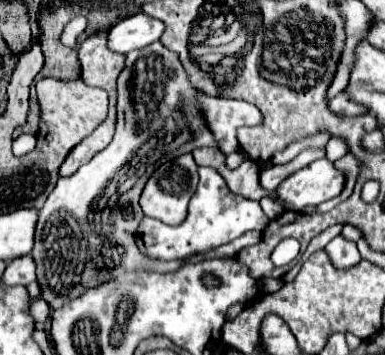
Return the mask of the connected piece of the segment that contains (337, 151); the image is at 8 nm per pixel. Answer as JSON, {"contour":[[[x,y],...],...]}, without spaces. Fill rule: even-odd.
{"contour":[[[331,138],[329,144],[325,146],[325,158],[327,158],[329,162],[335,162],[335,160],[339,160],[339,158],[345,156],[345,154],[347,154],[347,144],[343,144],[343,140]]]}

